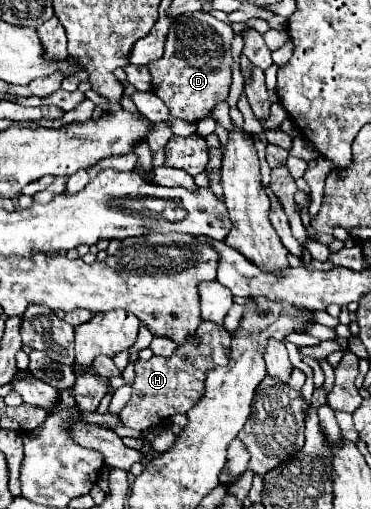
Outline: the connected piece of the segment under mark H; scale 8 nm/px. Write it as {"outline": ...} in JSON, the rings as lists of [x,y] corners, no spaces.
{"outline":[[[203,322],[197,330],[199,344],[181,344],[171,358],[153,356],[151,360],[139,360],[135,364],[135,384],[131,392],[131,400],[121,410],[121,422],[127,428],[133,430],[147,430],[155,424],[167,422],[171,416],[179,412],[187,412],[203,394],[205,394],[205,372],[223,366],[229,362],[227,352],[231,344],[231,334],[225,328],[219,328],[215,324]]]}

